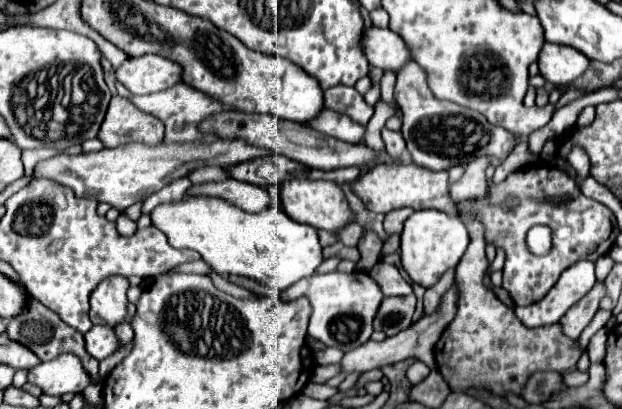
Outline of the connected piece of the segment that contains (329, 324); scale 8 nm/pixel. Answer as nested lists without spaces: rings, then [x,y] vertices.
[[[360,270],[350,272],[350,274],[328,272],[328,274],[316,274],[312,278],[302,278],[300,284],[294,284],[292,288],[280,294],[284,302],[302,298],[302,296],[308,298],[312,304],[308,334],[312,338],[318,338],[326,346],[338,346],[344,352],[370,340],[370,334],[374,330],[372,328],[374,316],[378,314],[378,308],[384,300],[380,286],[366,272],[360,272]]]

